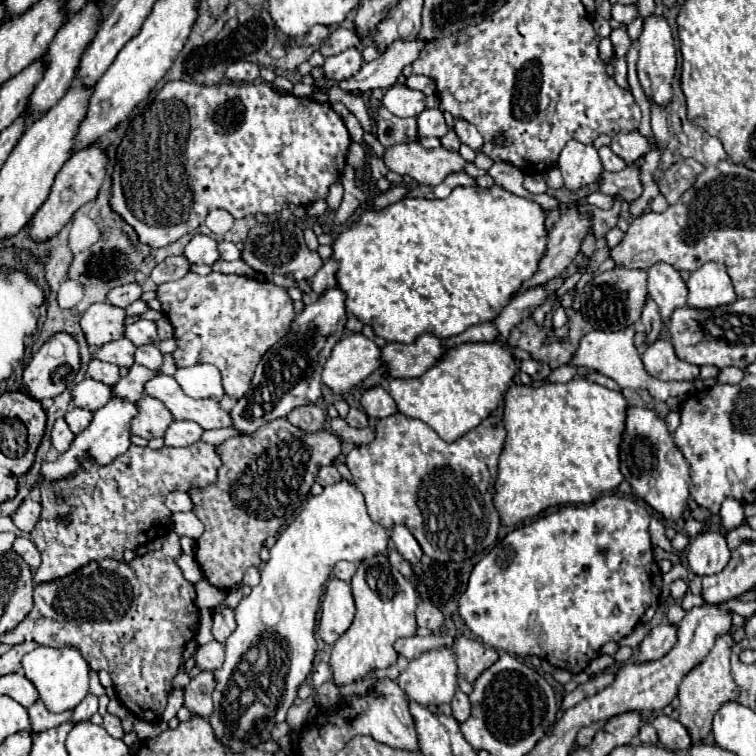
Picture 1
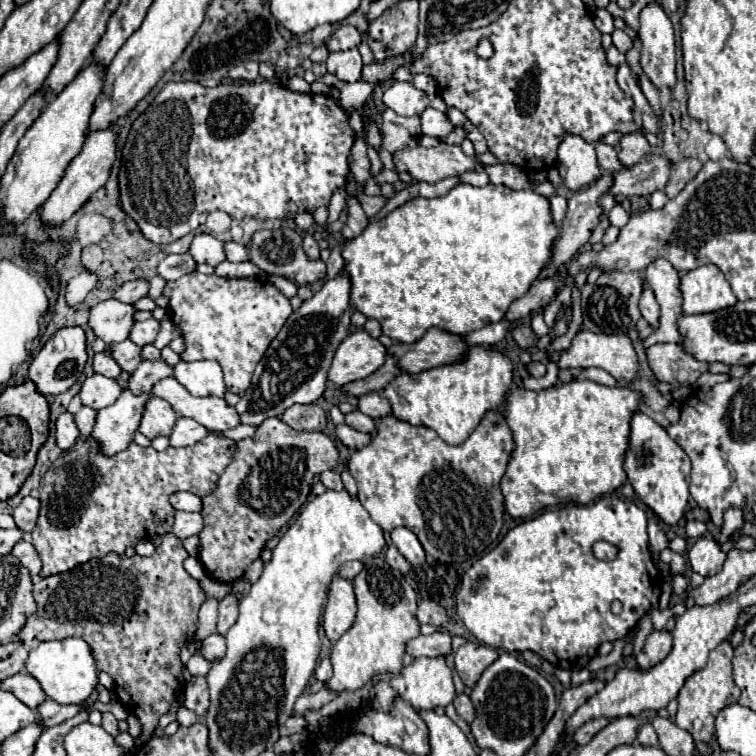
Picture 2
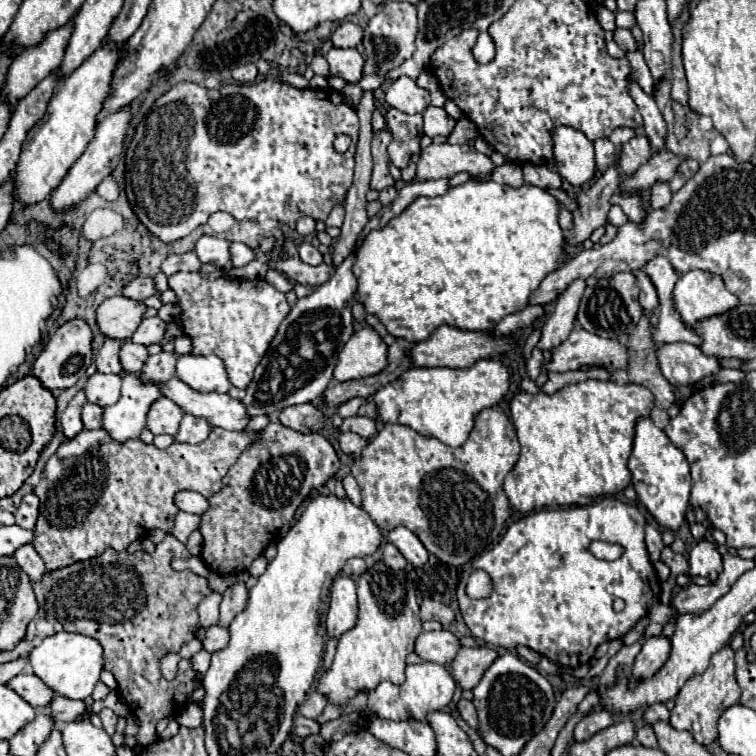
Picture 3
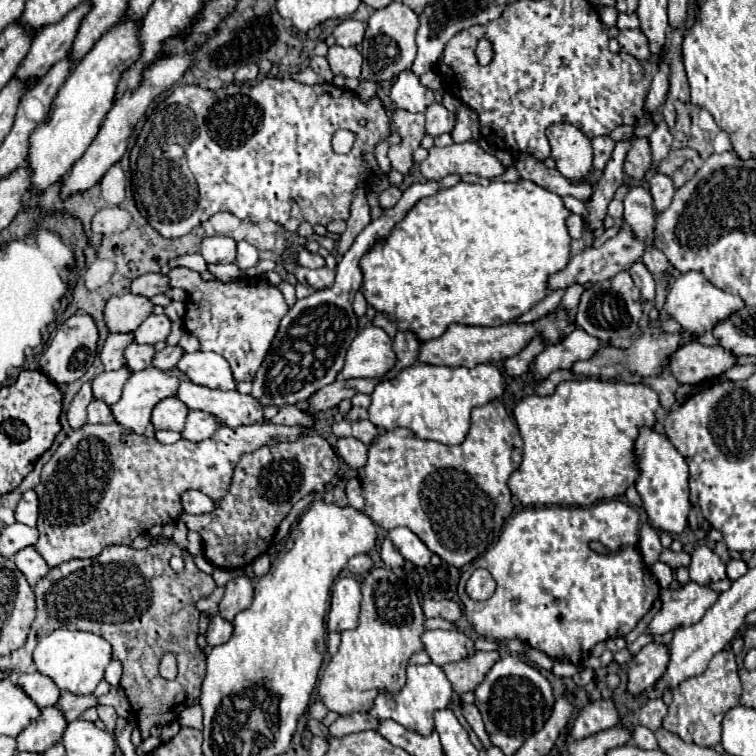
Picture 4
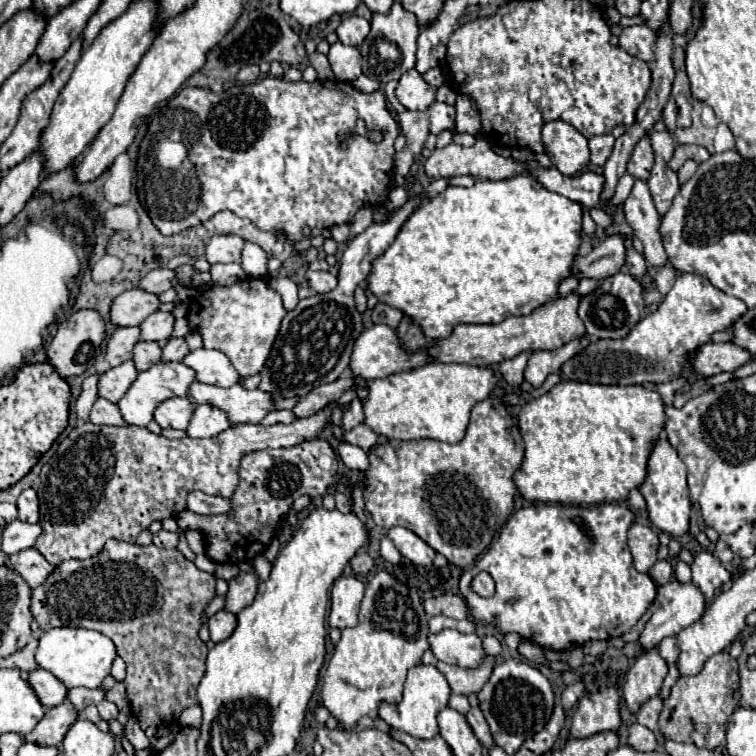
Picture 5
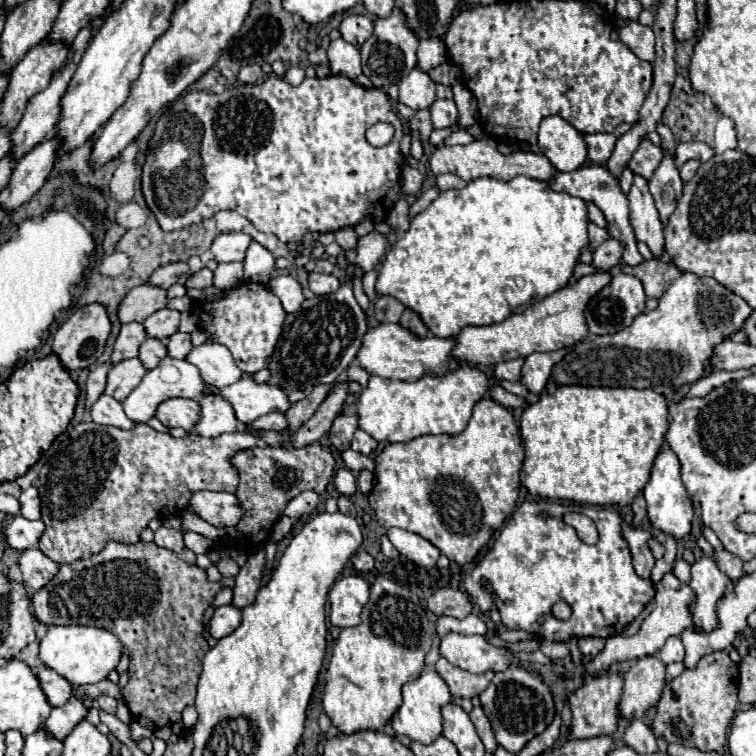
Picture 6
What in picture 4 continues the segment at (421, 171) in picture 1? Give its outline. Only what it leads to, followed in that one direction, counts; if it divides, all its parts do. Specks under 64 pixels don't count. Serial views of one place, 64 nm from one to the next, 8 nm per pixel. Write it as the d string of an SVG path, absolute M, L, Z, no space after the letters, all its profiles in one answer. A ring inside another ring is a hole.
M464 142L444 148L432 146L428 158L420 164L420 172L426 180L442 180L448 174L478 174L482 178L494 178L504 172L504 166L496 156L484 152L478 142Z

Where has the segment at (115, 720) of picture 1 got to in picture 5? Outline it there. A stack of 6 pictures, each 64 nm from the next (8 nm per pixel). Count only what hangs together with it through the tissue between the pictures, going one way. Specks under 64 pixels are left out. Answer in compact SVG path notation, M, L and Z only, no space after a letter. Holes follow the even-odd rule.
M102 700L98 704L98 712L100 712L102 720L106 720L106 722L110 722L110 720L114 720L118 716L118 708L112 702L108 702L108 700Z

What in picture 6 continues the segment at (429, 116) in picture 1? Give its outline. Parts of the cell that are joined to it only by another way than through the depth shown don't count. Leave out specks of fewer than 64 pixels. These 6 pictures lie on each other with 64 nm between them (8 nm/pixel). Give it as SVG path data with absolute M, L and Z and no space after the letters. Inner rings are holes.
M436 100L430 106L430 114L432 114L432 126L434 126L434 130L456 126L458 112L456 112L454 100Z

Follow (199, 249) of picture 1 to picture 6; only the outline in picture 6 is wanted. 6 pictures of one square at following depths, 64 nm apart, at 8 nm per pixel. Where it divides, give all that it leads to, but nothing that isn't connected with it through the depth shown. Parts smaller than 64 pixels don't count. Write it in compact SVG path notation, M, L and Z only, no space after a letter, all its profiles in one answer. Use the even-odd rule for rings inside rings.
M228 232L228 234L220 234L210 250L214 254L216 262L234 262L234 260L244 260L244 252L248 248L248 244L252 242L252 238L248 234L242 232Z

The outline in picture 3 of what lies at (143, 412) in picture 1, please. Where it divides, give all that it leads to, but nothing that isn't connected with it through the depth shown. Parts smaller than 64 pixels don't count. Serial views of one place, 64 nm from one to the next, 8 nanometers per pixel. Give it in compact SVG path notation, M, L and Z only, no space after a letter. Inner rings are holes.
M158 398L156 402L152 402L152 406L148 410L146 428L154 436L158 436L158 434L176 434L182 416L184 416L184 412L180 412L180 408L176 408L176 404L172 404L172 400Z

